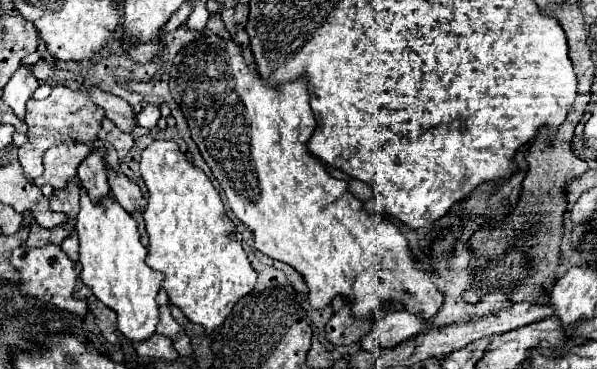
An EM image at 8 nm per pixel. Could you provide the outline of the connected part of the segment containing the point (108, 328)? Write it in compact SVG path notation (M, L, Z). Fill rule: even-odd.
M86 287L74 291L74 297L88 303L88 309L94 313L96 323L98 323L98 329L100 329L100 333L104 335L104 339L106 339L108 343L116 343L118 333L114 331L114 321L116 321L116 317L114 317L114 313L112 313L112 309L106 309Z

